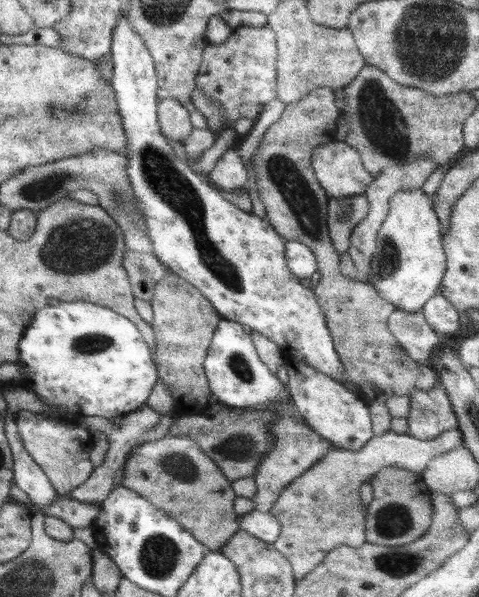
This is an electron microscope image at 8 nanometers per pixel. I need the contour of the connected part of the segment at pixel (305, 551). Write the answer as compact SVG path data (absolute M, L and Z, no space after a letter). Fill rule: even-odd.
M457 428L445 431L432 440L390 430L379 437L373 436L357 451L334 446L316 464L309 466L281 490L270 509L270 514L281 524L281 533L272 544L289 561L295 580L300 580L319 566L338 545L359 547L366 542L366 519L359 494L364 481L369 481L384 467L422 472L430 459L462 443L462 433Z

